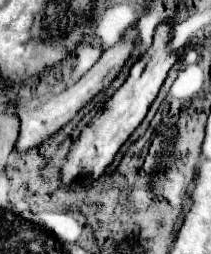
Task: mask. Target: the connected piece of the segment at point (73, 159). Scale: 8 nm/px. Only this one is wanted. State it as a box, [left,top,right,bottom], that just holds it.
[60,22,178,186]

